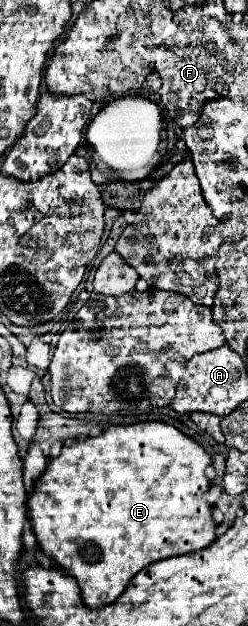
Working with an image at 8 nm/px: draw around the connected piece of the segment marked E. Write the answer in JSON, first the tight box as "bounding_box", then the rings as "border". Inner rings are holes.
{"bounding_box":[28,422,218,608],"border":[[[138,422],[138,424],[128,424],[128,426],[110,426],[108,430],[104,430],[96,438],[86,438],[84,442],[74,442],[72,446],[64,446],[58,458],[50,458],[46,472],[36,480],[34,492],[28,500],[30,520],[32,520],[32,526],[34,526],[38,546],[46,552],[48,558],[54,560],[54,564],[64,574],[70,574],[70,576],[76,578],[76,582],[80,586],[82,602],[88,608],[108,606],[126,590],[128,582],[148,564],[164,560],[164,558],[172,558],[172,556],[202,550],[216,540],[218,524],[212,520],[212,504],[206,502],[206,498],[204,498],[204,494],[210,490],[210,478],[206,474],[206,470],[210,466],[212,466],[210,454],[200,444],[196,444],[192,438],[184,436],[180,430],[176,430],[172,424],[166,424],[166,422]]]}

